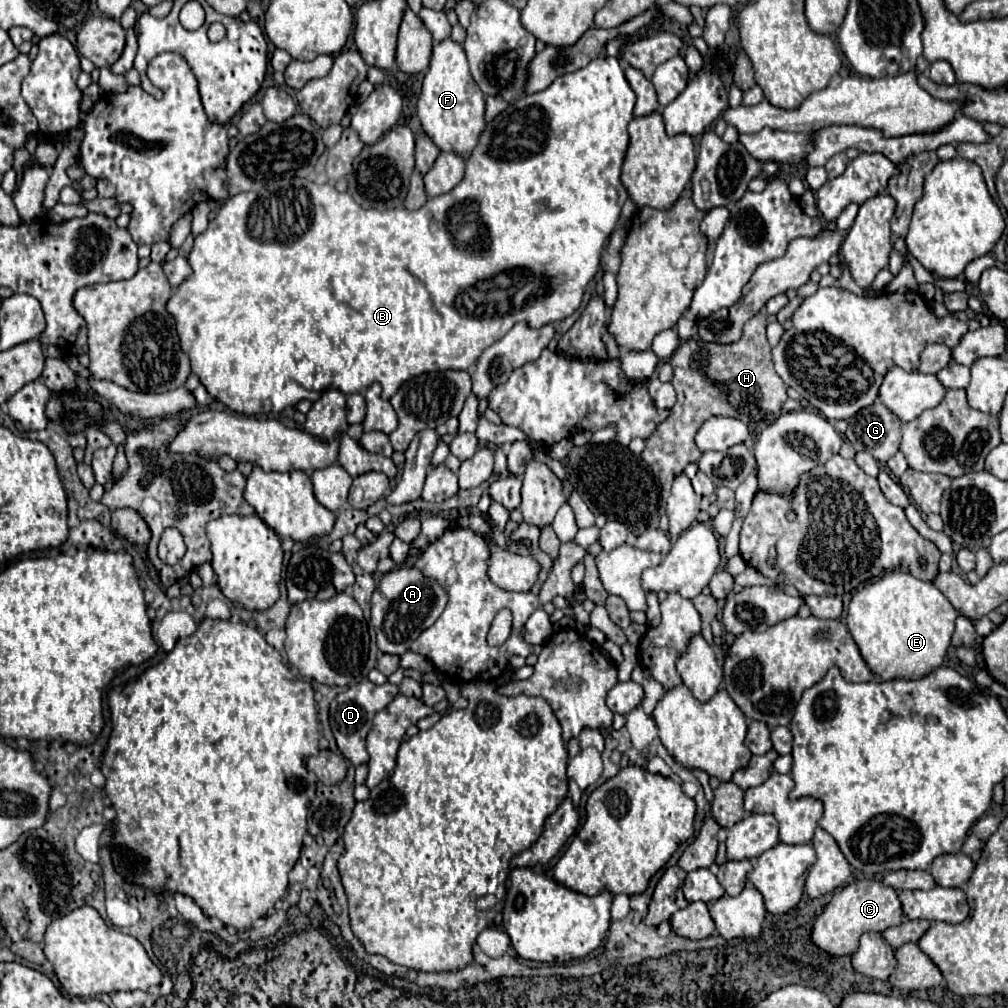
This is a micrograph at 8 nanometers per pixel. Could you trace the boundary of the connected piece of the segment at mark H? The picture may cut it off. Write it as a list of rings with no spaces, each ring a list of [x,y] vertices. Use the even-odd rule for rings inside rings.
[[[756,314],[744,324],[744,334],[734,344],[708,344],[702,340],[684,340],[670,358],[674,368],[672,386],[678,394],[668,418],[656,426],[646,440],[644,462],[660,480],[662,498],[668,498],[670,486],[678,474],[696,462],[694,436],[710,416],[732,416],[746,424],[756,424],[780,412],[786,400],[786,384],[772,366],[772,352],[766,342],[766,318]]]

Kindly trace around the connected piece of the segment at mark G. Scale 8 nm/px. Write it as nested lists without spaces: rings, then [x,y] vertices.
[[[876,400],[848,418],[846,438],[856,450],[870,452],[878,462],[890,460],[900,446],[900,420]]]

